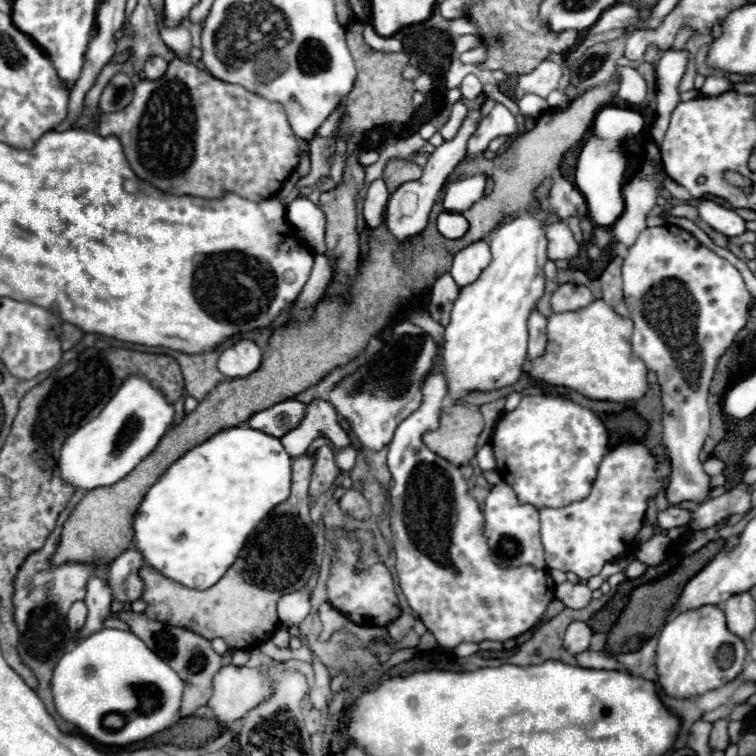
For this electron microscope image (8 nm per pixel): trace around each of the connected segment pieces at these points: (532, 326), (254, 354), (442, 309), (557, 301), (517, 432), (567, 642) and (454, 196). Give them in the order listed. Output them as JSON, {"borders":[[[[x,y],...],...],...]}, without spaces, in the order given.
{"borders":[[[[537,310],[529,316],[529,360],[543,356],[547,346],[547,318],[541,316]]],[[[241,340],[237,346],[227,348],[219,358],[219,372],[225,378],[245,378],[259,370],[261,366],[261,348],[249,340]]],[[[443,274],[431,288],[431,298],[429,298],[431,318],[437,320],[441,326],[447,326],[457,296],[459,296],[459,286],[455,284],[455,280],[451,280],[451,274]]],[[[561,284],[551,298],[551,308],[557,314],[575,312],[575,310],[585,308],[591,302],[593,302],[593,296],[591,296],[589,288],[575,286],[575,284]]],[[[523,396],[521,404],[499,418],[493,430],[497,472],[515,488],[521,502],[559,508],[583,500],[607,454],[607,430],[589,410],[563,396]]],[[[575,622],[567,628],[567,634],[565,634],[565,640],[563,640],[563,646],[565,650],[571,654],[571,656],[577,656],[579,652],[585,652],[589,648],[589,642],[591,642],[591,628],[585,624],[585,622]]],[[[483,174],[465,176],[459,180],[449,180],[445,184],[445,196],[443,206],[449,212],[465,212],[469,210],[477,200],[483,198],[487,178]]]]}

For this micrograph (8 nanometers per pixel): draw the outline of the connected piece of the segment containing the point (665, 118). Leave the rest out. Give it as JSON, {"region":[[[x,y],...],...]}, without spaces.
{"region":[[[667,50],[657,64],[657,118],[651,128],[651,136],[657,146],[661,146],[663,136],[669,128],[671,112],[681,102],[679,82],[687,70],[689,50]]]}

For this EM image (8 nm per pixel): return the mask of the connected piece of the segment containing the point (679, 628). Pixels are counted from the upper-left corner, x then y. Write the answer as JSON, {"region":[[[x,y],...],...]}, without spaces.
{"region":[[[701,606],[685,610],[671,616],[661,628],[657,644],[659,684],[669,696],[693,698],[735,680],[743,668],[745,656],[745,642],[729,632],[721,608]]]}

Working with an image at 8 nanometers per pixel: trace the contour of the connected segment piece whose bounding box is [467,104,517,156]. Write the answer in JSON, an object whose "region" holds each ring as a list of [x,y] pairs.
{"region":[[[497,104],[489,116],[485,116],[475,132],[475,136],[471,136],[469,146],[467,146],[467,156],[475,154],[475,152],[485,152],[489,142],[501,136],[515,136],[517,134],[517,124],[515,124],[515,116],[503,106]]]}

